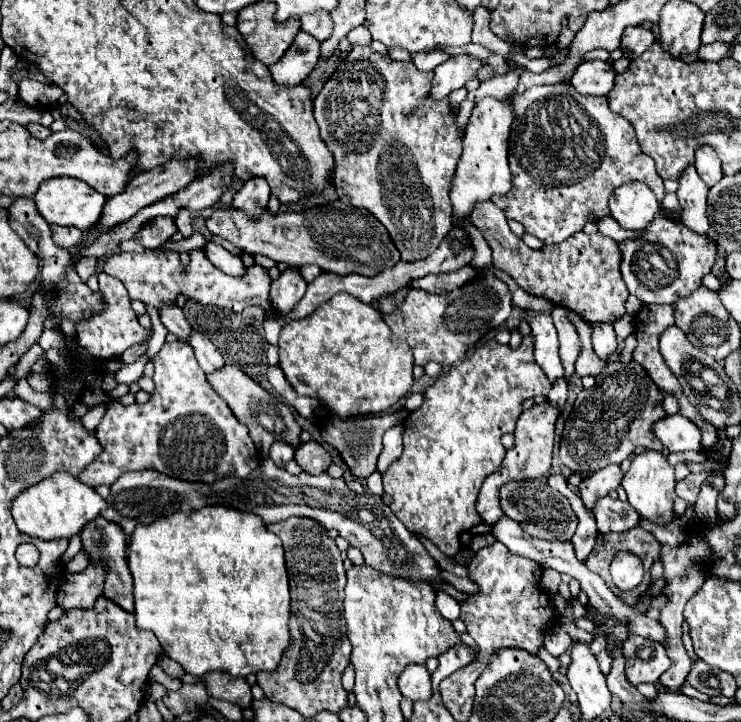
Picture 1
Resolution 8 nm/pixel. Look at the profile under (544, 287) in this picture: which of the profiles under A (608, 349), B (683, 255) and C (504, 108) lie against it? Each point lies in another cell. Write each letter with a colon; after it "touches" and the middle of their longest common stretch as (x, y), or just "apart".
A: touches (602, 322)
B: touches (620, 270)
C: touches (474, 208)

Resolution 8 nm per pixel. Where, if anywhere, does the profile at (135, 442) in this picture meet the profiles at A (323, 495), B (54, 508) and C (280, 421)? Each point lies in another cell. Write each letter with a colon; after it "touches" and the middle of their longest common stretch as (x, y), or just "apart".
A: touches (186, 480)
B: touches (85, 483)
C: touches (233, 414)

